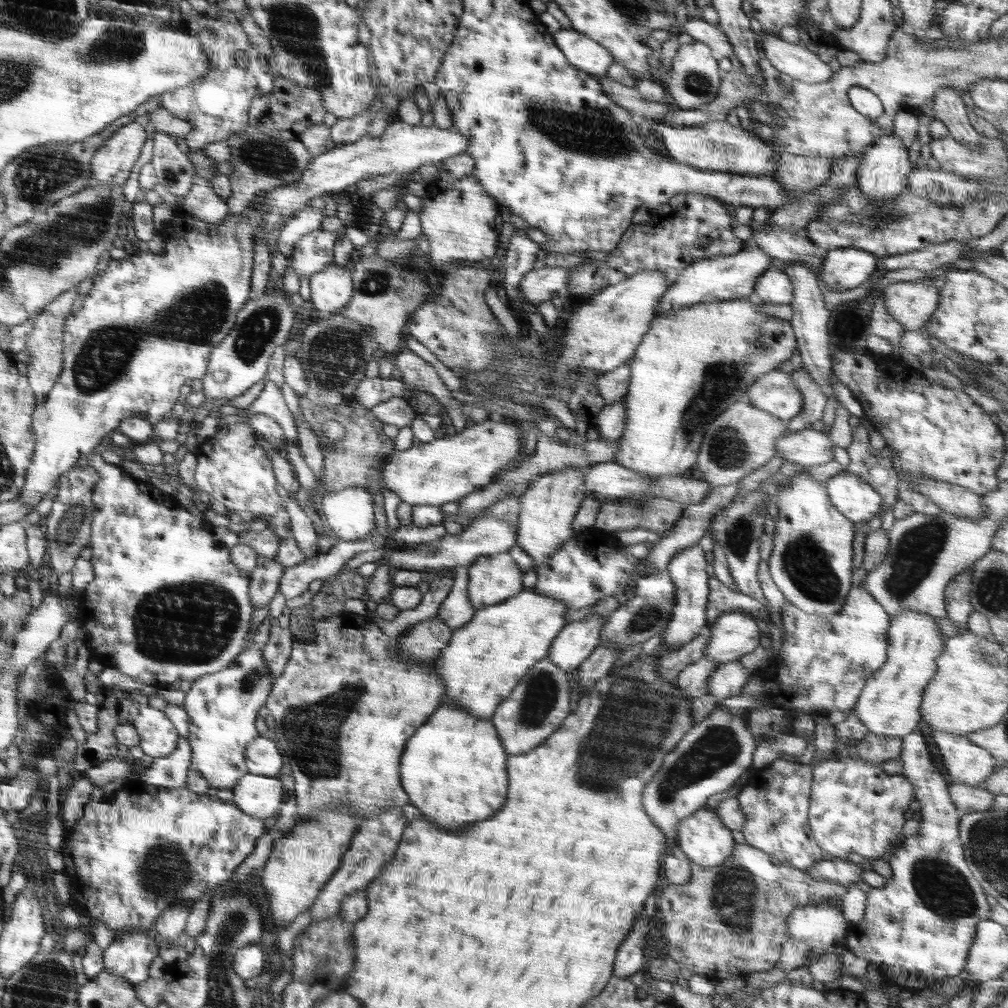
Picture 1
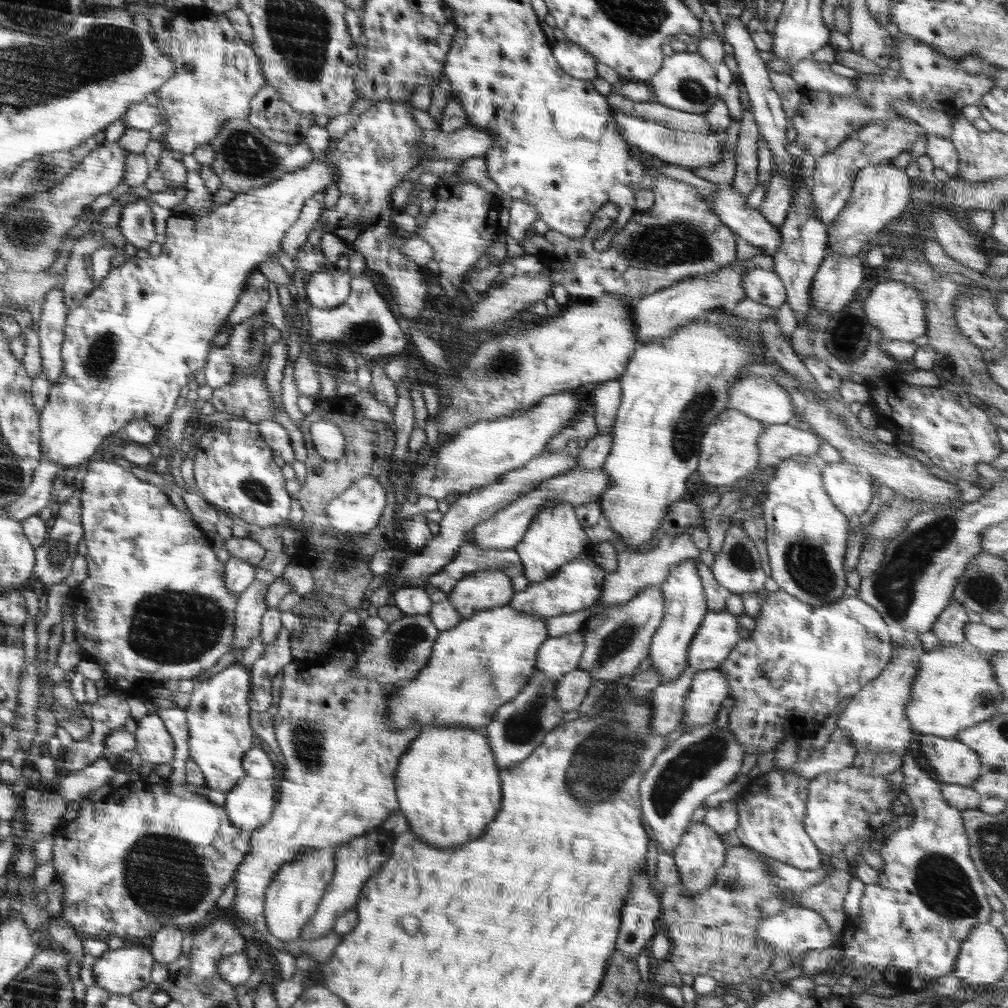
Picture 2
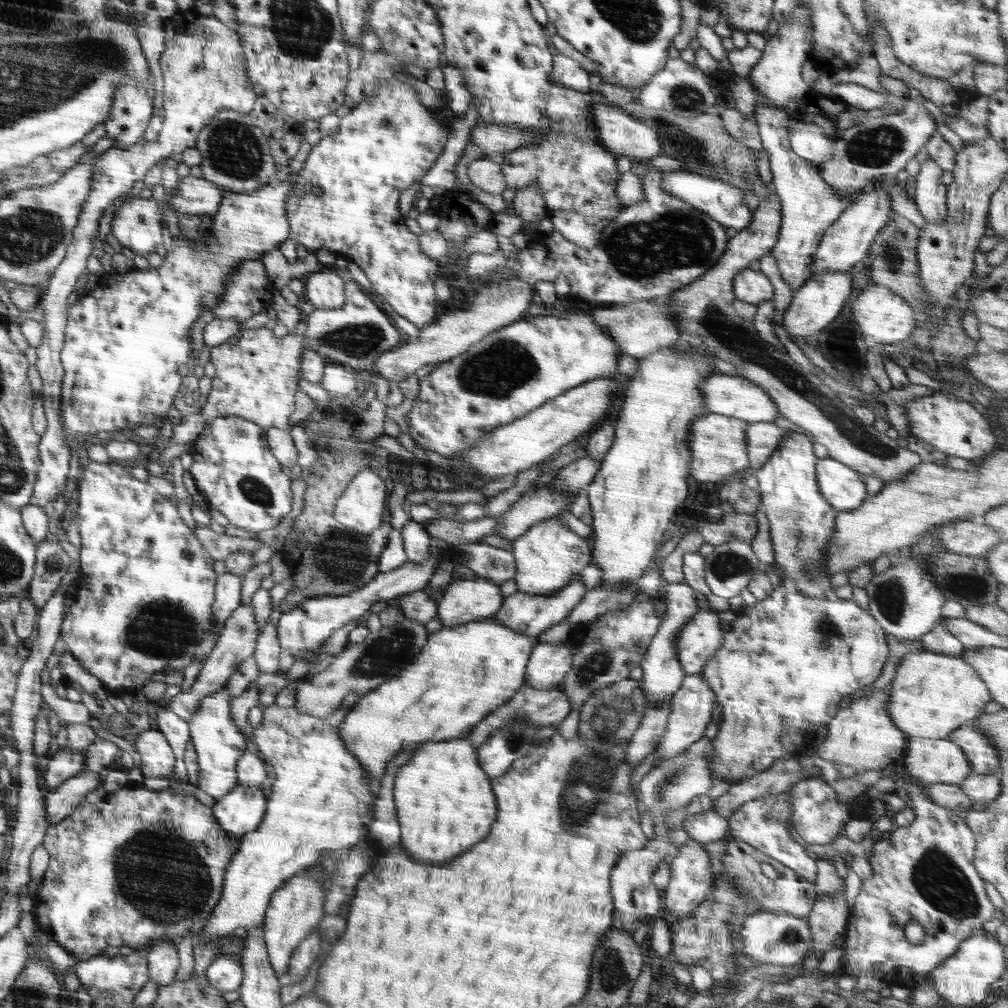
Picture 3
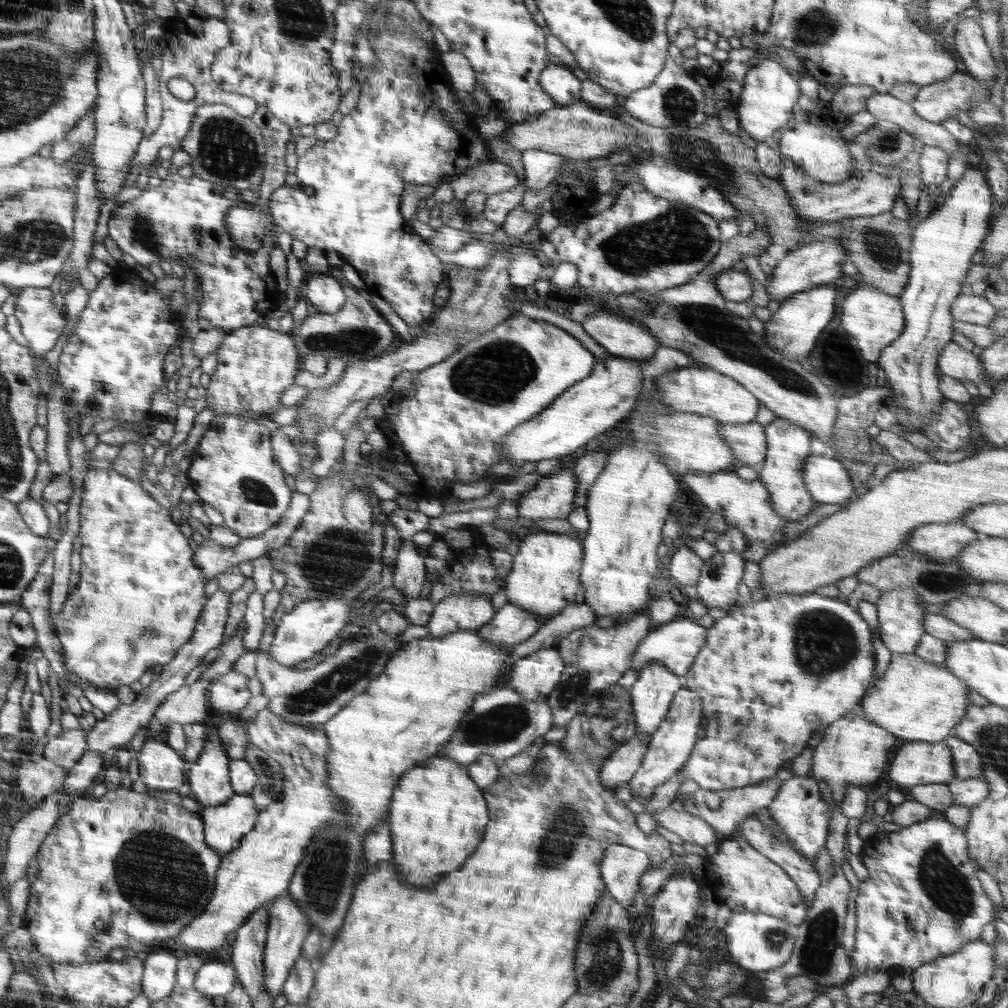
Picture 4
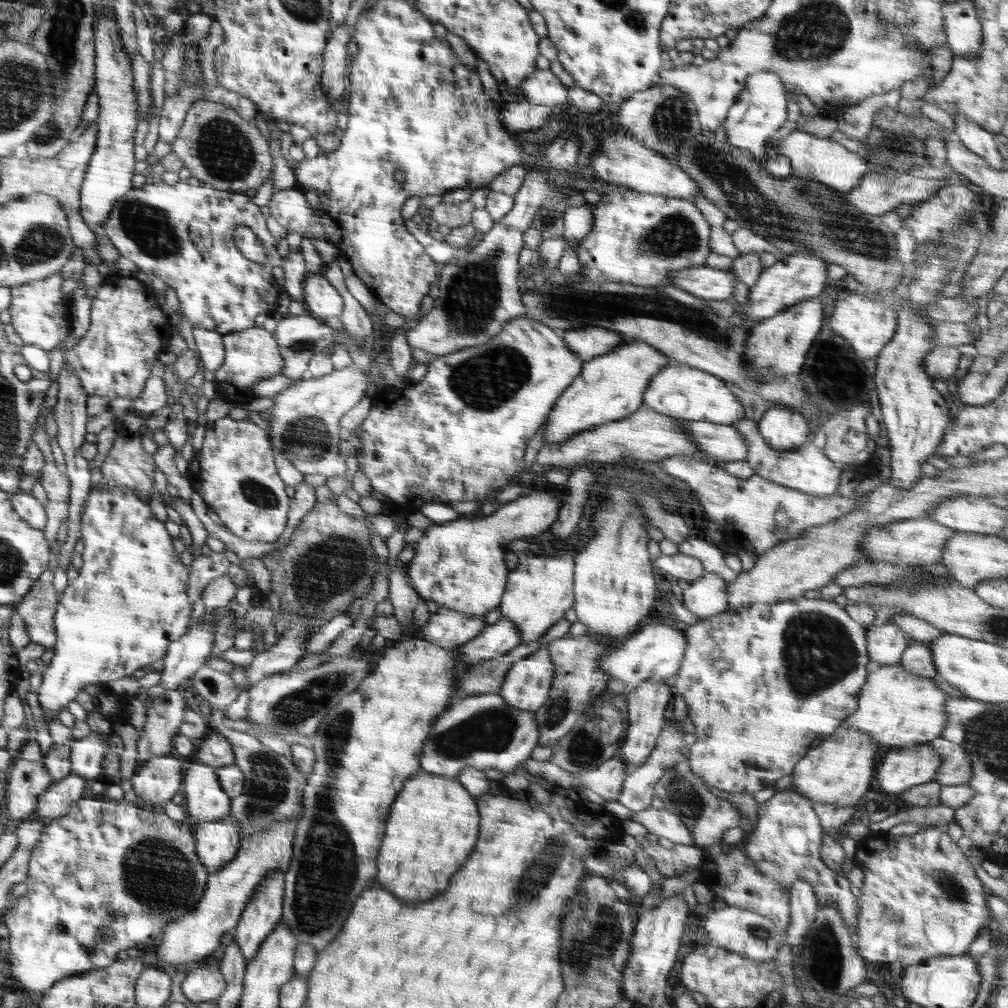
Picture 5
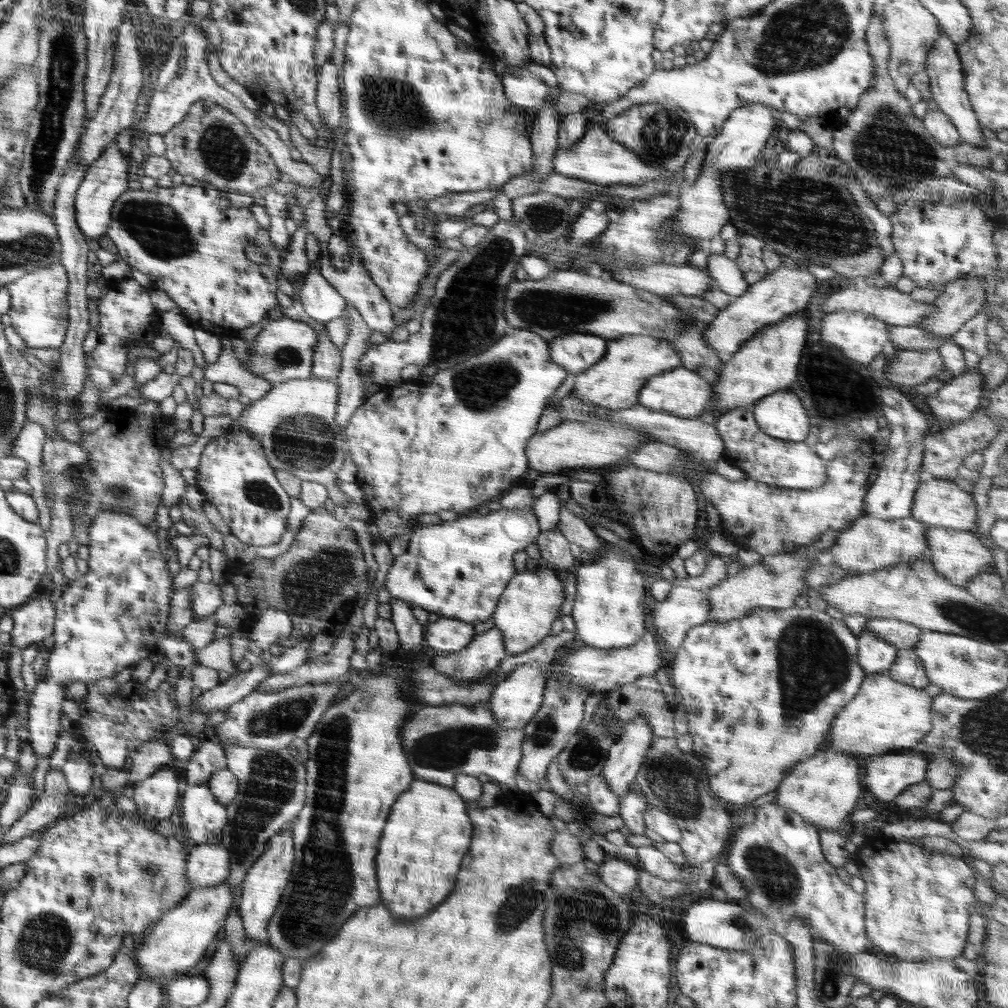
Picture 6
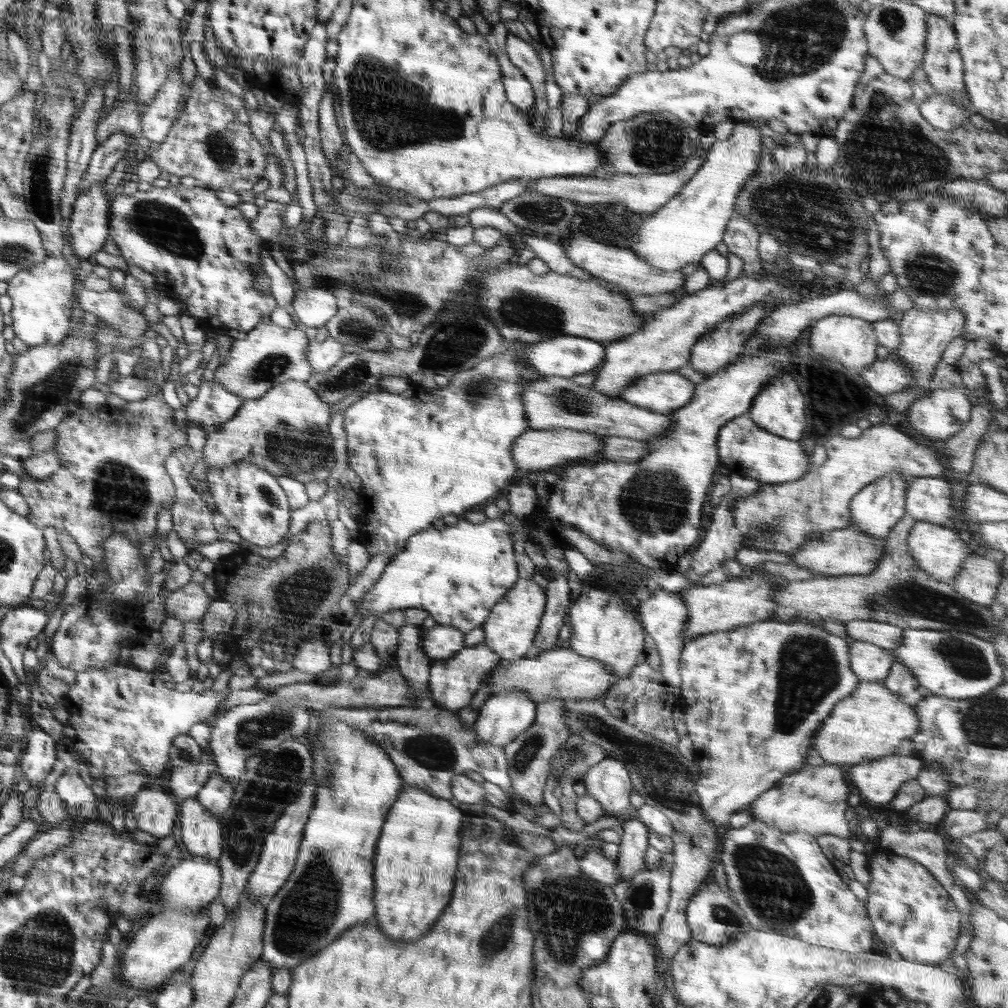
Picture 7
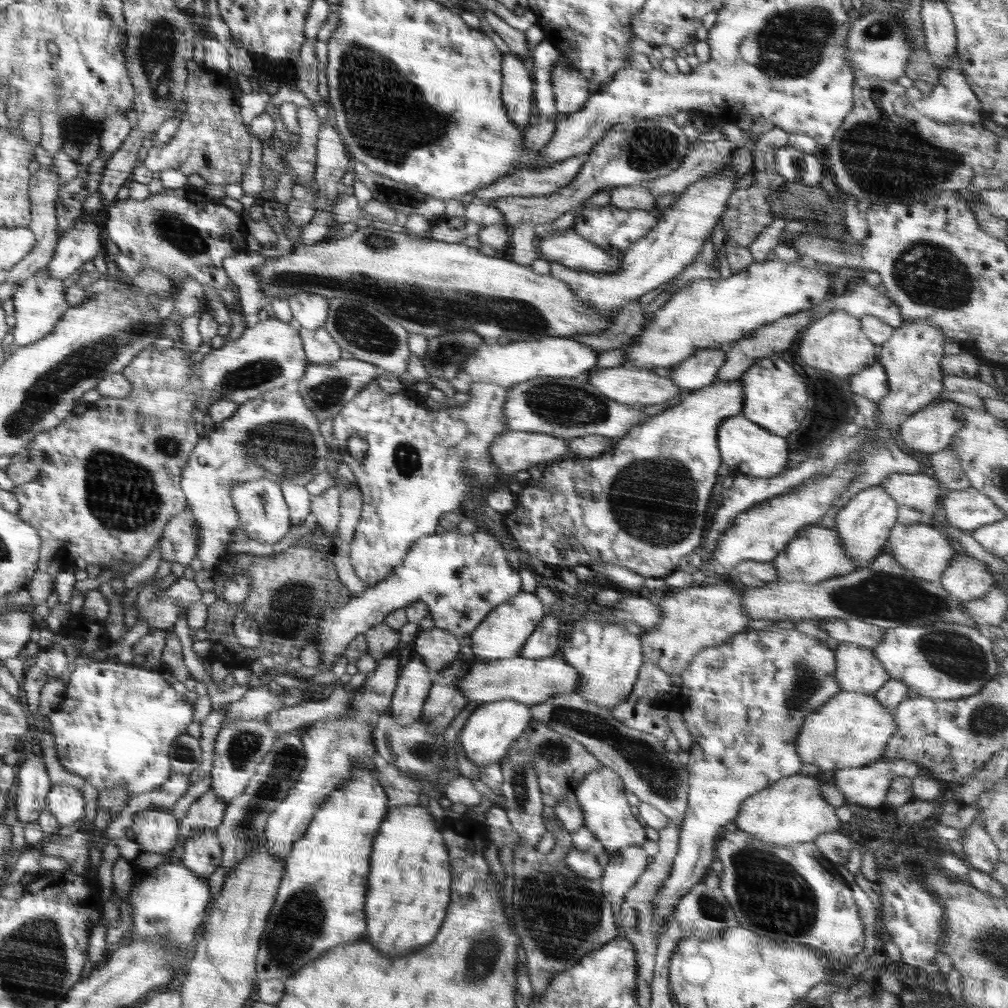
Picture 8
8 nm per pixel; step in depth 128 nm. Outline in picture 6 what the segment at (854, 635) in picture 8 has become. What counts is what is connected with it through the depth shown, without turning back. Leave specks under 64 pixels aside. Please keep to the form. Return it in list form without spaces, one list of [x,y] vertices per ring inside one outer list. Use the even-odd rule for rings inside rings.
[[[897,618],[870,619],[865,624],[864,630],[871,630],[878,638],[890,643],[896,649],[913,649],[923,631],[909,622]]]

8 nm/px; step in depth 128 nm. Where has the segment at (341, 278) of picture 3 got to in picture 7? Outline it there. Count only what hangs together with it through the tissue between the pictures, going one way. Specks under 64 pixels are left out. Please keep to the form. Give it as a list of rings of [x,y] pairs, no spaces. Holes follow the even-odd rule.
[[[321,286],[299,290],[293,296],[291,306],[292,314],[297,318],[296,323],[302,328],[325,327],[338,310],[336,297]]]

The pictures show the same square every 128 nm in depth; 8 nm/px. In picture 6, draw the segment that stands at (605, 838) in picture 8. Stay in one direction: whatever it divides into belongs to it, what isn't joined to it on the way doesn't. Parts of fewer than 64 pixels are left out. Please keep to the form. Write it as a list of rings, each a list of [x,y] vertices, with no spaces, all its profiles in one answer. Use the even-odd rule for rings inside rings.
[[[636,717],[634,721],[625,723],[624,733],[609,748],[601,776],[606,780],[612,795],[616,795],[619,801],[622,801],[630,790],[630,784],[634,782],[645,754],[655,738],[650,723],[646,723],[646,719],[642,717]]]

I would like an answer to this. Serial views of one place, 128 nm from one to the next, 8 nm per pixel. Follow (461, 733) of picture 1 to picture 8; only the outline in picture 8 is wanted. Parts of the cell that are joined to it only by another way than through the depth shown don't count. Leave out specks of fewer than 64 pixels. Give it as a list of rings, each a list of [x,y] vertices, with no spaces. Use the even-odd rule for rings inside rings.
[[[420,804],[395,806],[389,810],[374,837],[368,890],[365,896],[366,939],[385,956],[408,955],[434,940],[450,904],[450,857],[443,836],[435,825],[430,811]]]

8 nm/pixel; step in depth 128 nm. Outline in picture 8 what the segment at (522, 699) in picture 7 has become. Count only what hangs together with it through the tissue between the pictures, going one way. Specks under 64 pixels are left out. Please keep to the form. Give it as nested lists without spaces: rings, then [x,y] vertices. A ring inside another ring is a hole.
[[[505,699],[498,702],[483,703],[479,709],[468,716],[464,729],[461,731],[457,742],[466,752],[466,758],[482,768],[491,762],[502,759],[509,746],[522,735],[532,720],[529,705]]]

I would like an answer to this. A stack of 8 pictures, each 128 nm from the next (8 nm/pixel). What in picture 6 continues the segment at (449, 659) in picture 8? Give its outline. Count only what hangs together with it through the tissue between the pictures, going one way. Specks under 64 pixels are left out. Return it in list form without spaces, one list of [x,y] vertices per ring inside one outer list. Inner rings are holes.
[[[440,617],[427,625],[423,640],[427,651],[444,656],[464,649],[475,634],[474,625],[467,621]]]

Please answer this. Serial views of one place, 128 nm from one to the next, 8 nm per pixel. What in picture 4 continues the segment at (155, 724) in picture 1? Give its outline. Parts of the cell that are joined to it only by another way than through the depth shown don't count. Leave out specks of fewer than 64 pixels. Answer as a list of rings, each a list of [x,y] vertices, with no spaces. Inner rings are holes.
[[[148,738],[145,741],[136,765],[140,780],[150,791],[172,791],[182,786],[187,765],[181,754],[165,741]]]

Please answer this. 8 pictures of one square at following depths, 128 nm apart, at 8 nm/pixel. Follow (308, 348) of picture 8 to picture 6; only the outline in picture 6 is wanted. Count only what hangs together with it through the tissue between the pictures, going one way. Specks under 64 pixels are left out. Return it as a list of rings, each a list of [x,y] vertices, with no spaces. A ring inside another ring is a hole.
[[[310,318],[307,322],[312,330],[317,332],[318,342],[314,347],[311,374],[316,378],[336,379],[341,369],[341,350],[336,348],[327,334],[325,324]]]

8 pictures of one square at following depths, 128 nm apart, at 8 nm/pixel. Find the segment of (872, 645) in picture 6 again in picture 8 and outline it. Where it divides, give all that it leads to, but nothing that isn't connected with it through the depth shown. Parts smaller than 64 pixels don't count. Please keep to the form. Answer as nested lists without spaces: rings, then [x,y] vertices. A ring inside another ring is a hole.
[[[841,643],[835,654],[836,683],[840,691],[872,695],[891,680],[870,648]]]

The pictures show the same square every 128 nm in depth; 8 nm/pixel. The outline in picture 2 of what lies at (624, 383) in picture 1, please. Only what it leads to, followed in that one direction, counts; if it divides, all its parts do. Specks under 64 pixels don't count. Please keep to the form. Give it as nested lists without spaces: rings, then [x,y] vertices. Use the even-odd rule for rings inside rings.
[[[618,378],[596,382],[598,387],[592,396],[595,406],[595,423],[598,430],[609,432],[613,430],[617,410],[621,403],[621,386]]]

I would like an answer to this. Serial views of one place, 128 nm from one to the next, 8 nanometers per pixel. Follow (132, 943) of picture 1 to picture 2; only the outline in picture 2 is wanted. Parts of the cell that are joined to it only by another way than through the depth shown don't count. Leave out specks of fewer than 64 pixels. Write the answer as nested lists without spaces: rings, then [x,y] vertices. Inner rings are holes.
[[[142,944],[108,949],[92,965],[95,984],[112,994],[131,996],[151,983],[154,961],[152,951]]]

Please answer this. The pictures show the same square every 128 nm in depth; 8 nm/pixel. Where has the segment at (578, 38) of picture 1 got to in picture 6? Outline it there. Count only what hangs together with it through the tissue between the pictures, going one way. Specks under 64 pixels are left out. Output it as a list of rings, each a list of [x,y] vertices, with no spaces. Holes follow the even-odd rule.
[[[525,68],[521,74],[504,72],[503,90],[506,98],[515,105],[530,110],[539,109],[542,105],[548,105],[550,101],[550,89],[537,75],[528,72]]]

